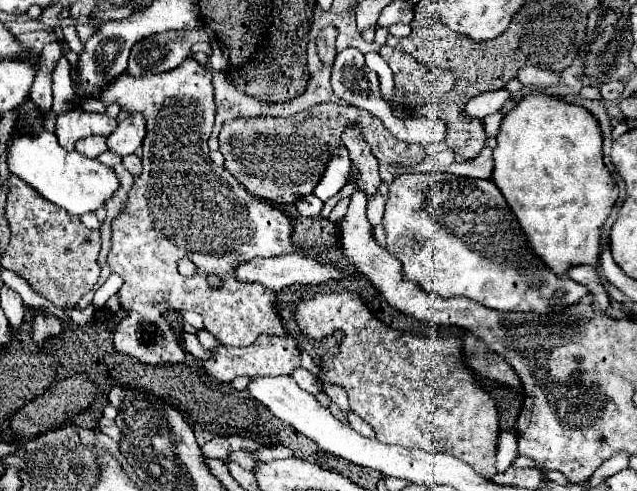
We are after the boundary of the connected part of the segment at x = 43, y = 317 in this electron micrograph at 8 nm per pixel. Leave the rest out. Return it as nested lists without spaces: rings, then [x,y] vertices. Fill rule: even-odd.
[[[39,308],[35,312],[37,312],[37,316],[33,320],[33,334],[31,334],[31,338],[35,342],[41,342],[41,340],[51,338],[51,336],[59,336],[63,332],[61,320],[55,318],[51,312],[47,312],[43,308]]]

